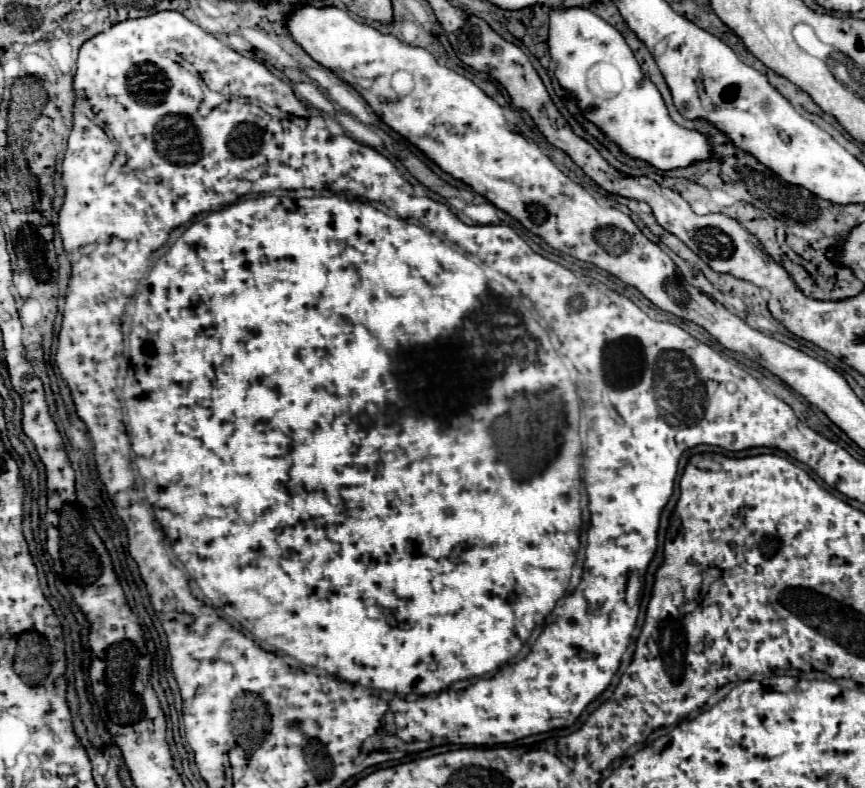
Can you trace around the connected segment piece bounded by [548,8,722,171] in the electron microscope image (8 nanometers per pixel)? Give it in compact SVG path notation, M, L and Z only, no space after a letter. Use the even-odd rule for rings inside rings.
M578 8L552 10L548 46L560 86L578 98L584 116L602 128L628 156L646 160L663 171L688 168L704 160L722 162L704 132L684 128L670 118L662 94L644 76L622 34L600 16Z

